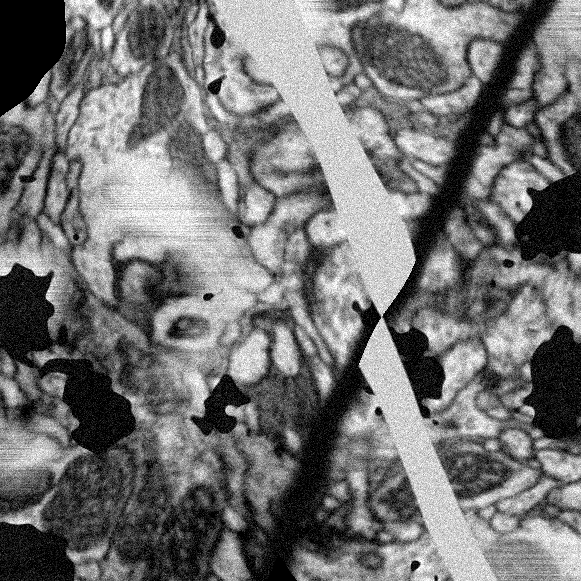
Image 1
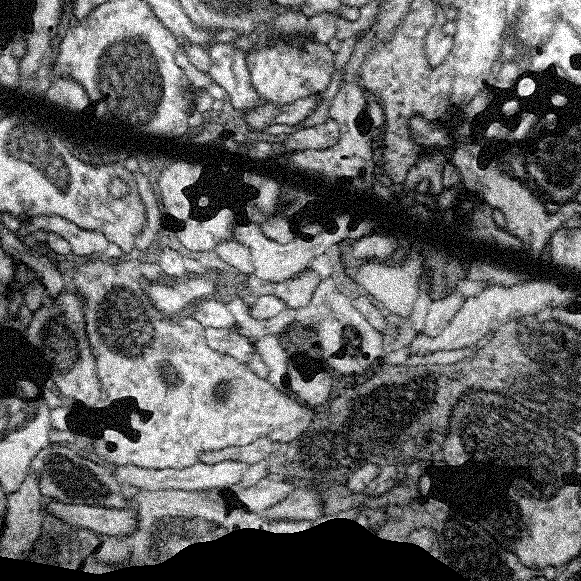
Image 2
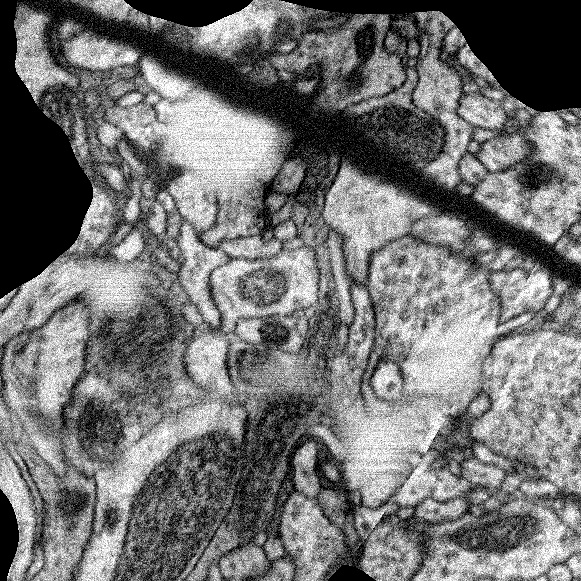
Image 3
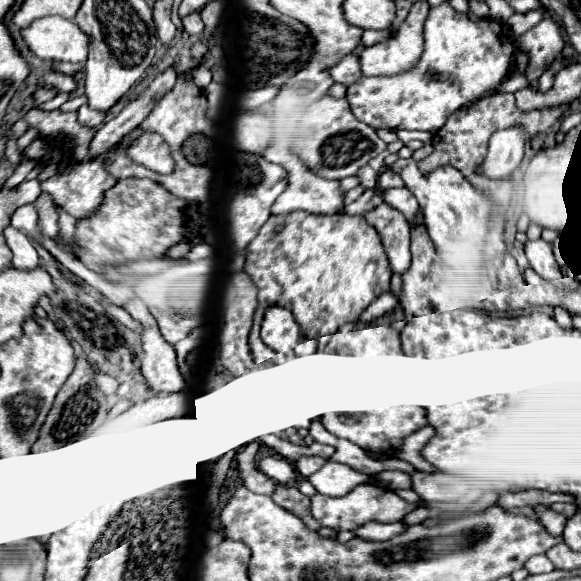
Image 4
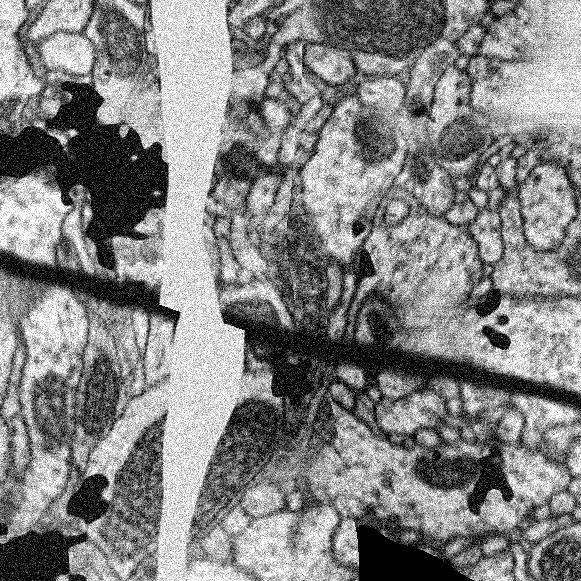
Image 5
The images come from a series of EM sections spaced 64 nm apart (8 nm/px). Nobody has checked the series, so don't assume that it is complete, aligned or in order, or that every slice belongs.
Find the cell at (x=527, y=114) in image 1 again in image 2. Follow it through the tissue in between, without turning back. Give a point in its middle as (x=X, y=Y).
(x=199, y=55)

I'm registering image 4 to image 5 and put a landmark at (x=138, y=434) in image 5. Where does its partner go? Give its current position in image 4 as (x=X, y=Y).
(x=115, y=513)

